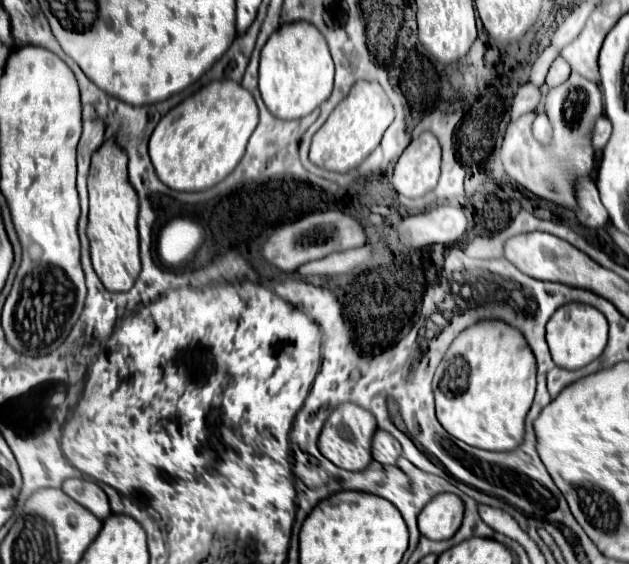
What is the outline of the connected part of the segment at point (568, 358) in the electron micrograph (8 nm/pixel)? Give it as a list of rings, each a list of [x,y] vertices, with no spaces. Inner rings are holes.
[[[566,303],[556,309],[546,325],[546,341],[552,353],[552,359],[562,369],[580,369],[590,361],[598,359],[608,341],[608,321],[606,317],[584,303]]]

